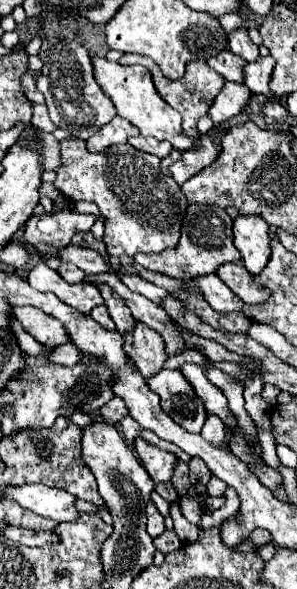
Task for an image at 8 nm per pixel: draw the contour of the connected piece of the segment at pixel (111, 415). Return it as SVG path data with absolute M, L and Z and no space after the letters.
M115 395L111 401L107 401L99 411L101 411L103 421L113 423L113 425L117 425L117 423L127 415L127 407L123 405L123 399L117 397L117 395Z

